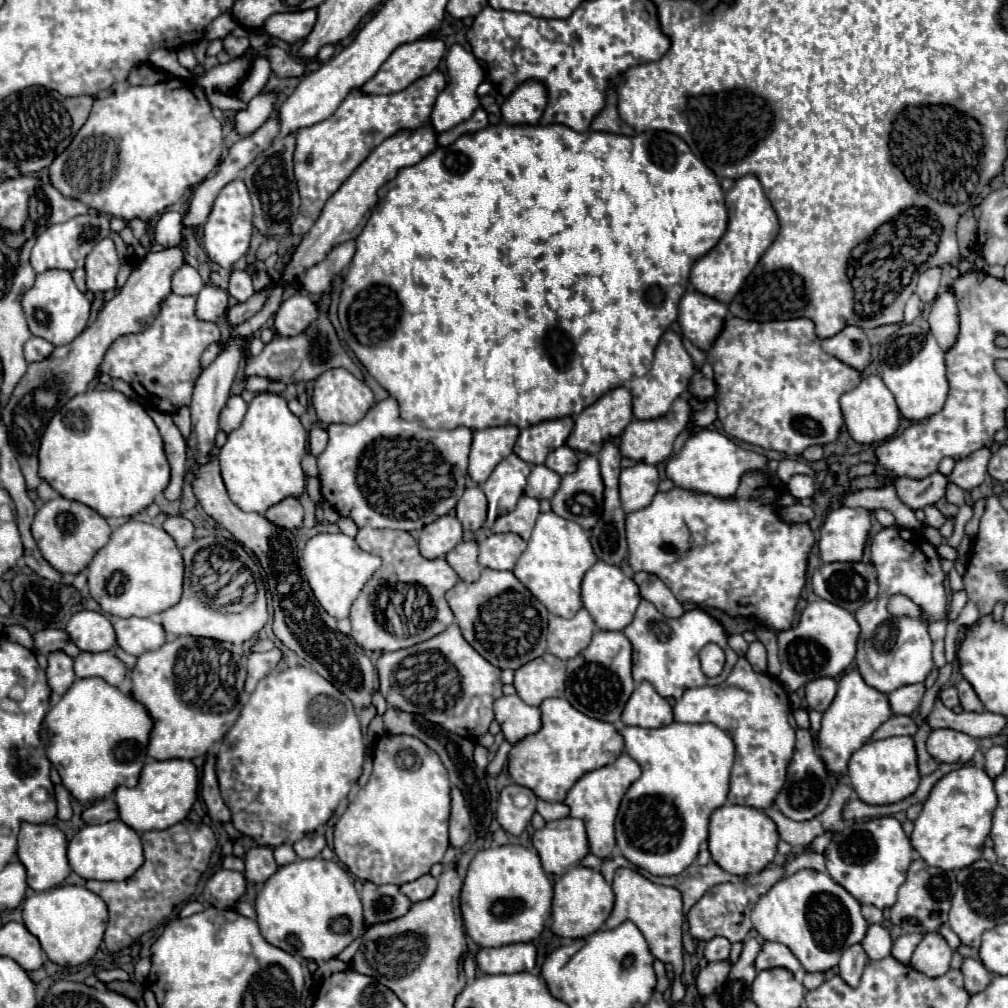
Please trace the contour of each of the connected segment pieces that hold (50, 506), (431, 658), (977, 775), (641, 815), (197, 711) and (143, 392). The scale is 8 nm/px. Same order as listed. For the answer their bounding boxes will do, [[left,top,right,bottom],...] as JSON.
[[31,495,111,575],[377,625,501,741],[911,765,997,869],[615,721,735,875],[131,637,245,759],[101,293,221,413]]

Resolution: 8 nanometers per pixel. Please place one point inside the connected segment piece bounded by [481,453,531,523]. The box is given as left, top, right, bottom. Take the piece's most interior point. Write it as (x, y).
(503, 489)

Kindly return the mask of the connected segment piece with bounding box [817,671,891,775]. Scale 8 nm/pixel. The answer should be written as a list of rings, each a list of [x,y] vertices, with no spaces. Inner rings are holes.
[[[847,671],[839,681],[837,695],[835,695],[833,703],[823,713],[821,731],[817,735],[821,755],[827,763],[827,769],[833,775],[841,775],[847,769],[847,761],[853,755],[853,751],[857,751],[873,735],[873,731],[881,723],[885,723],[885,719],[889,719],[889,715],[891,715],[891,707],[889,707],[887,695],[869,687],[863,681],[859,671]]]

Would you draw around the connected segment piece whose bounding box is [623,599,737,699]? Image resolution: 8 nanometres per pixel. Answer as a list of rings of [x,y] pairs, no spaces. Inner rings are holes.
[[[641,599],[633,621],[623,629],[627,639],[633,645],[633,679],[649,681],[657,689],[661,697],[673,697],[681,699],[681,693],[689,687],[703,687],[703,685],[721,685],[733,665],[737,663],[737,653],[727,645],[727,635],[719,621],[715,621],[711,615],[707,615],[701,609],[687,611],[679,619],[667,619],[661,615],[653,603]],[[707,643],[717,643],[725,651],[725,671],[719,677],[709,679],[699,665],[699,651]]]

